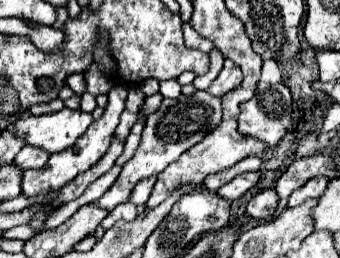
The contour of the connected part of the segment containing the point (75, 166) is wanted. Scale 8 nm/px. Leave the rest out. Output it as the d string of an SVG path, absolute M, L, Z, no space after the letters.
M112 86L112 90L108 92L108 106L106 106L106 112L100 120L92 122L88 132L84 136L80 136L80 140L76 140L76 144L72 148L66 148L64 152L56 152L56 154L50 154L50 160L46 162L44 168L40 170L26 170L22 174L22 194L26 198L36 198L36 196L48 196L52 192L60 190L64 185L68 184L70 180L74 180L80 172L88 170L92 164L96 164L108 150L110 146L110 138L118 126L118 118L124 110L124 100L126 100L126 88L122 86Z

